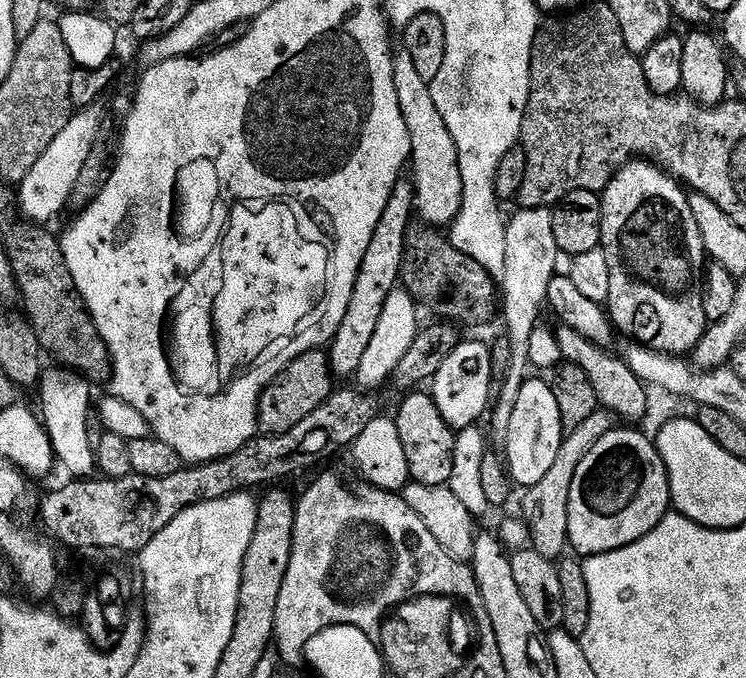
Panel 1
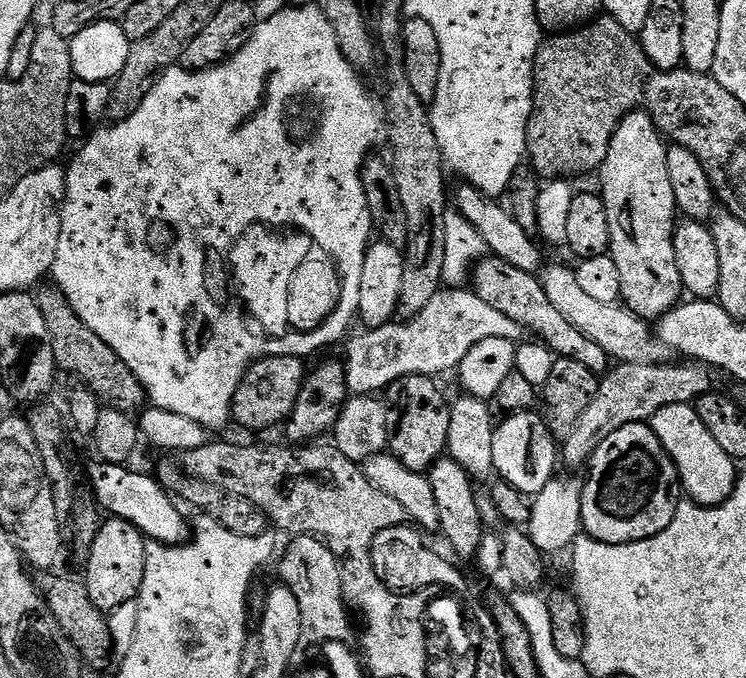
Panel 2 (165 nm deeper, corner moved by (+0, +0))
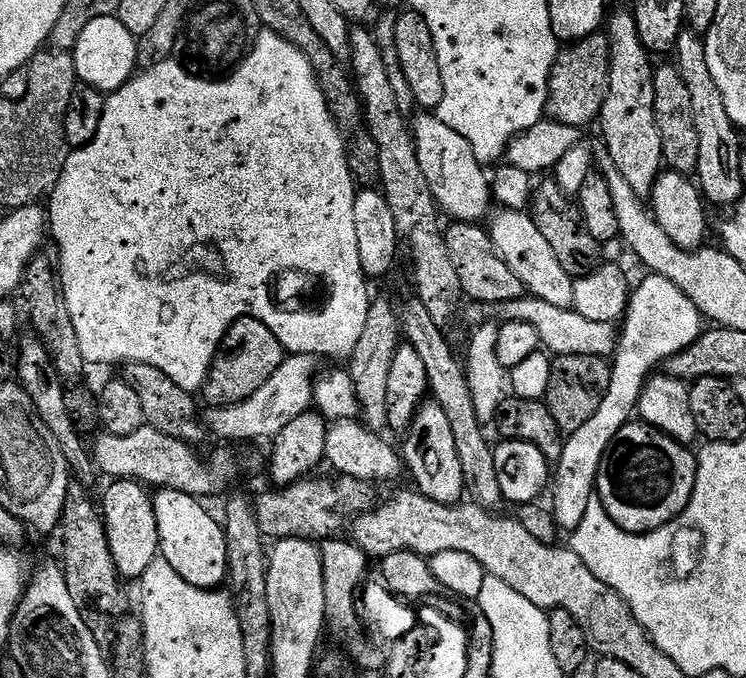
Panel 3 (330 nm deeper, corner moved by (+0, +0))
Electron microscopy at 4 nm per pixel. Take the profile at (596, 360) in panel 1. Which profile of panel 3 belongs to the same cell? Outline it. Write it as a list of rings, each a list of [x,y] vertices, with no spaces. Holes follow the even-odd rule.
[[[457,223],[447,225],[444,232],[446,246],[450,250],[450,260],[458,270],[463,295],[468,300],[481,300],[484,304],[501,304],[507,306],[513,300],[525,299],[526,293],[518,274],[506,266],[503,258],[497,254],[492,244],[492,237],[479,223]]]

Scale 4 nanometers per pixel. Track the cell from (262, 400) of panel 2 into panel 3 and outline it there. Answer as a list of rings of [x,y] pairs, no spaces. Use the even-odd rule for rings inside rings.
[[[243,316],[234,322],[234,326],[224,335],[224,341],[220,343],[220,350],[216,359],[212,361],[212,369],[208,372],[208,381],[202,389],[211,407],[221,408],[242,402],[254,394],[254,390],[266,386],[278,366],[286,358],[282,342],[274,338],[270,326],[258,322],[253,316]]]

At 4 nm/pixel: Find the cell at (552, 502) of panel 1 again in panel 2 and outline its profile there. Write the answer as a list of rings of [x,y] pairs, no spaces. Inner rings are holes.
[[[665,362],[662,364],[617,363],[615,367],[600,380],[598,394],[594,394],[594,402],[590,402],[590,406],[586,406],[586,411],[582,413],[582,418],[578,418],[578,426],[574,426],[574,430],[569,436],[563,437],[563,463],[565,460],[565,462],[572,467],[569,469],[572,470],[580,470],[576,469],[580,467],[583,469],[585,465],[591,461],[593,454],[598,450],[598,446],[602,442],[606,442],[606,438],[610,438],[610,434],[622,430],[622,426],[651,422],[663,407],[673,406],[675,403],[692,404],[698,397],[705,396],[706,393],[713,391],[714,384],[712,384],[711,376],[713,373],[709,371],[704,364],[700,362],[680,362],[684,364],[672,363],[673,362]]]

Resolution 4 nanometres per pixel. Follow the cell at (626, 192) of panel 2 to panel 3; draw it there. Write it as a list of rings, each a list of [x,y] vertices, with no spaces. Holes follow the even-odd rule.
[[[631,11],[616,12],[613,16],[611,13],[606,20],[606,35],[612,45],[612,65],[608,93],[598,117],[598,129],[604,135],[601,136],[602,143],[608,147],[610,158],[614,158],[614,166],[622,170],[626,182],[634,188],[634,194],[648,198],[664,164],[662,134],[658,134],[654,114],[653,57],[640,41]]]

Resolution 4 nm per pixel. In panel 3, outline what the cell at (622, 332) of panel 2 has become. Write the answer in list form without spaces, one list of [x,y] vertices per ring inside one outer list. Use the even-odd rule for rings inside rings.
[[[503,209],[497,213],[496,217],[495,215],[491,217],[491,220],[493,219],[492,228],[490,227],[492,244],[499,256],[506,262],[506,266],[510,266],[510,270],[518,274],[525,293],[531,294],[542,302],[550,302],[550,306],[572,308],[574,279],[562,270],[553,247],[543,238],[542,232],[535,226],[531,215],[527,211],[515,212],[512,209]]]

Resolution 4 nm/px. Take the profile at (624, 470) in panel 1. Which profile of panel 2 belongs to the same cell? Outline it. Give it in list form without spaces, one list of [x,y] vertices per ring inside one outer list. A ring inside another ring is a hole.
[[[651,423],[622,426],[610,434],[593,454],[587,472],[581,508],[587,535],[607,544],[633,544],[662,534],[674,522],[682,499],[679,470]]]

